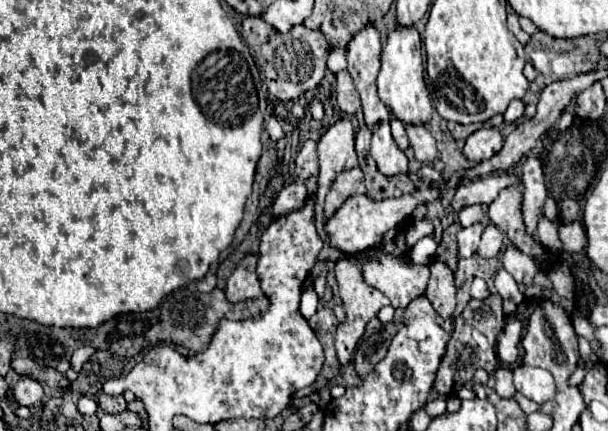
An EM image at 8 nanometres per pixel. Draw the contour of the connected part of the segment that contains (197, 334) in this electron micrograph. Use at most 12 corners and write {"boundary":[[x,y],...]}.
{"boundary":[[177,289],[141,337],[111,351],[133,357],[155,343],[199,353],[221,319],[251,319],[267,297],[229,303],[221,289]]}

